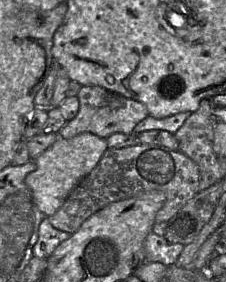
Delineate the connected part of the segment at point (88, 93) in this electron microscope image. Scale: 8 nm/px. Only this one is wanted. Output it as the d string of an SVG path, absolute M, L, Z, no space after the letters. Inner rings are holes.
M82 86L77 97L79 99L79 111L59 131L59 138L70 139L85 132L104 139L115 133L131 134L136 125L149 116L148 109L143 103L111 92L101 86Z

